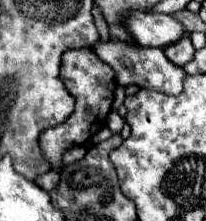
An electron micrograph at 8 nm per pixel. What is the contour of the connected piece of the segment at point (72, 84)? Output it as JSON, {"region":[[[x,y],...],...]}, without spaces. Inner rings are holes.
{"region":[[[71,49],[67,53],[63,53],[61,59],[61,75],[63,83],[67,85],[69,93],[75,97],[75,111],[73,115],[57,125],[47,129],[41,135],[41,151],[45,155],[45,159],[53,165],[59,167],[61,165],[61,157],[67,149],[71,149],[73,145],[83,145],[91,135],[95,135],[99,129],[105,127],[107,123],[107,115],[111,111],[111,103],[113,103],[113,95],[115,95],[115,73],[113,69],[103,63],[93,49]]]}

